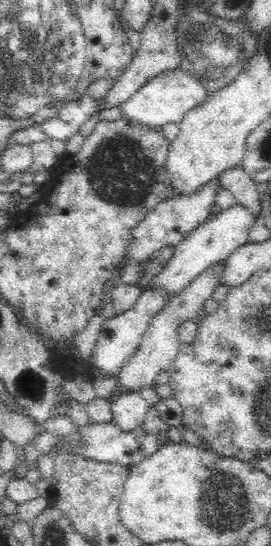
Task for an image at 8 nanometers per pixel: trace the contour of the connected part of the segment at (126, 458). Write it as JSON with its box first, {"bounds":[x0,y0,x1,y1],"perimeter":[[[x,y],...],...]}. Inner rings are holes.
{"bounds":[59,406,170,468],"perimeter":[[[151,406],[143,422],[133,430],[125,432],[119,425],[115,425],[113,421],[108,423],[93,423],[89,424],[89,426],[81,426],[83,444],[81,444],[79,448],[68,448],[60,439],[59,445],[61,445],[63,451],[67,451],[67,453],[77,453],[77,455],[83,455],[85,458],[117,463],[121,464],[121,466],[126,465],[131,468],[135,464],[139,464],[144,458],[157,452],[161,446],[169,442],[167,432],[169,432],[170,427],[169,424],[163,421],[163,418],[161,418],[155,406]]]}

